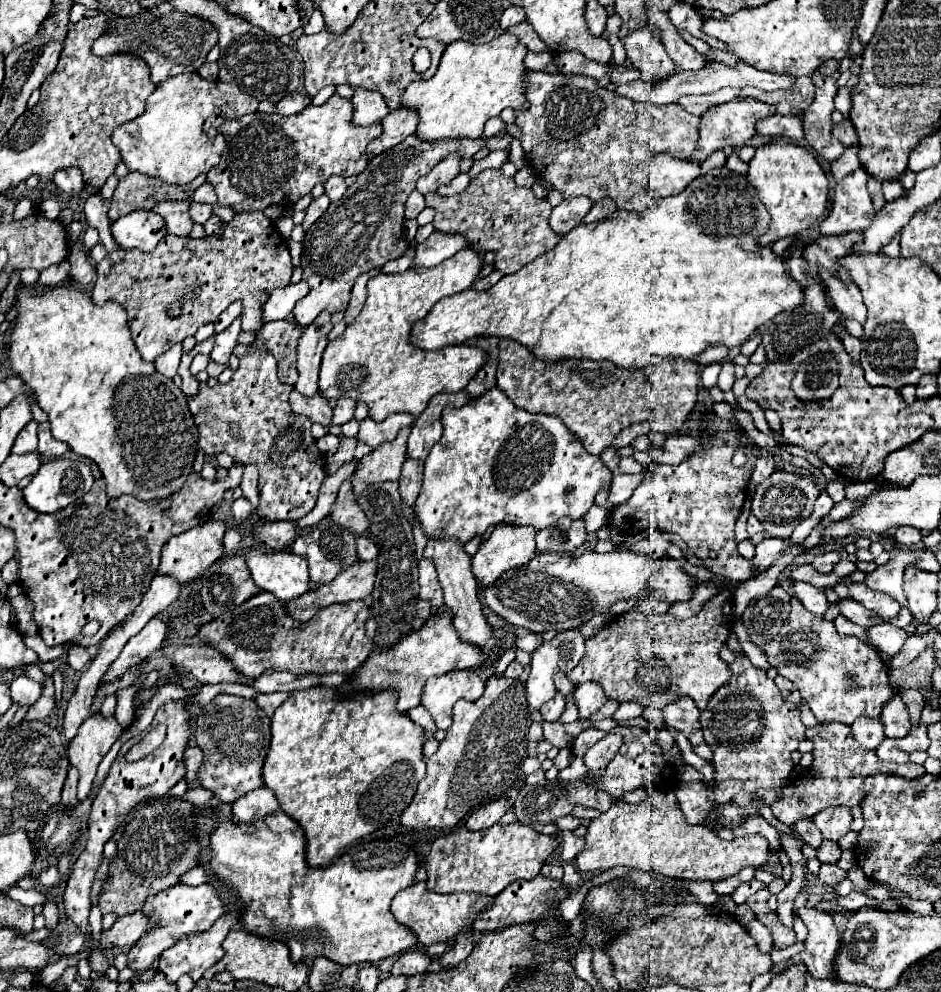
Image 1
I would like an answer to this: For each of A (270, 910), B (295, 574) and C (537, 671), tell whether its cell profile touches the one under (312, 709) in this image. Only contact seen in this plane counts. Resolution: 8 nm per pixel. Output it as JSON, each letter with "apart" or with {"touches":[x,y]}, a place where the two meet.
{"A":{"touches":[305,843]},"B":"apart","C":"apart"}

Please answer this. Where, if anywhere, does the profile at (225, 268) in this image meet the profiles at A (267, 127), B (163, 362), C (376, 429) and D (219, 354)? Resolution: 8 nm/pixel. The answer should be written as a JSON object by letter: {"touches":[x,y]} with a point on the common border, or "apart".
{"A":{"touches":[249,211]},"B":{"touches":[166,350]},"C":"apart","D":{"touches":[241,323]}}

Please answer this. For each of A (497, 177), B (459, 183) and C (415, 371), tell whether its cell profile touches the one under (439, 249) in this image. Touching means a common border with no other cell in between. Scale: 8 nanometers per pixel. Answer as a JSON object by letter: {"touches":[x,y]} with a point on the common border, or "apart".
{"A":{"touches":[456,233]},"B":"apart","C":{"touches":[442,260]}}

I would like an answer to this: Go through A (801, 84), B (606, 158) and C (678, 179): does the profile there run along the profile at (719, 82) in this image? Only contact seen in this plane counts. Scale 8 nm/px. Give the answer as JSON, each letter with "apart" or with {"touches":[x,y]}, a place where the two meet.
{"A":{"touches":[770,90]},"B":{"touches":[661,104]},"C":"apart"}

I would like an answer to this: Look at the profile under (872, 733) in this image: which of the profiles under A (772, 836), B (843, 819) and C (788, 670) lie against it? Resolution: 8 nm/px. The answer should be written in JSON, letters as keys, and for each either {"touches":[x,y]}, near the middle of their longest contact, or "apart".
{"A":"apart","B":"apart","C":{"touches":[863,716]}}

